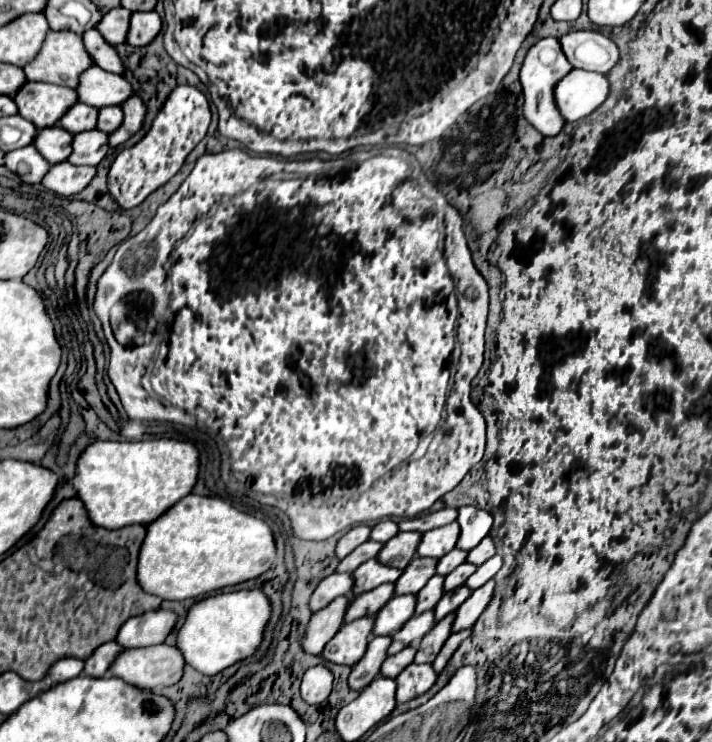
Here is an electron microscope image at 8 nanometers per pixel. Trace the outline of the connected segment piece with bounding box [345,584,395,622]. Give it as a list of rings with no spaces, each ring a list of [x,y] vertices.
[[[381,584],[375,590],[359,594],[347,608],[345,622],[353,622],[363,616],[375,616],[377,610],[381,610],[381,606],[385,606],[385,602],[393,598],[393,594],[395,594],[395,584]]]

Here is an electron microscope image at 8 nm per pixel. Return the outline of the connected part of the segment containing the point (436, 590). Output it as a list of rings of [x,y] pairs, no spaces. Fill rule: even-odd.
[[[435,574],[427,586],[417,594],[417,610],[415,614],[421,614],[425,610],[433,610],[433,606],[437,606],[437,602],[441,600],[443,594],[443,576]]]

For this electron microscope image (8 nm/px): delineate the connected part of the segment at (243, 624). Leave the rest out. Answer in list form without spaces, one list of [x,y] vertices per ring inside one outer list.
[[[239,590],[209,596],[189,610],[183,628],[177,634],[177,648],[201,674],[219,674],[225,668],[257,654],[265,626],[271,618],[271,600],[261,590]]]

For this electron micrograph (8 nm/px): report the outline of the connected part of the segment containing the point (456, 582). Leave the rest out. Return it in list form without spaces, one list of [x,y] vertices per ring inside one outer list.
[[[469,562],[461,564],[461,566],[459,566],[459,568],[455,568],[449,576],[445,576],[445,590],[449,592],[449,590],[455,590],[455,588],[463,586],[463,584],[465,584],[465,580],[467,580],[475,570],[477,570],[477,566],[469,564]]]

